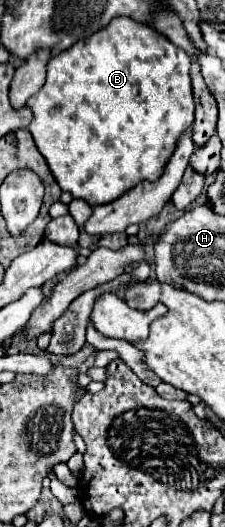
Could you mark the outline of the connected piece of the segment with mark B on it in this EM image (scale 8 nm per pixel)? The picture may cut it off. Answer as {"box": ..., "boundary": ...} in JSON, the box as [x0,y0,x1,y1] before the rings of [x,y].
{"box":[27,17,195,205],"boundary":[[[115,17],[109,27],[93,33],[91,37],[85,39],[85,43],[79,41],[73,47],[69,47],[67,51],[61,51],[59,55],[53,55],[51,61],[47,63],[47,81],[45,81],[45,85],[39,89],[39,93],[35,93],[27,101],[27,105],[33,111],[33,121],[29,123],[29,131],[35,139],[35,145],[39,149],[39,153],[45,157],[57,185],[61,187],[61,191],[69,191],[73,195],[73,199],[83,199],[89,205],[105,205],[105,203],[121,197],[121,193],[133,189],[141,181],[157,181],[163,175],[165,165],[167,165],[169,157],[173,155],[173,151],[177,147],[177,139],[181,137],[181,133],[189,131],[191,125],[193,125],[195,103],[193,103],[189,67],[191,67],[191,59],[183,49],[175,47],[165,35],[161,35],[153,27],[137,23],[131,17]]]}

